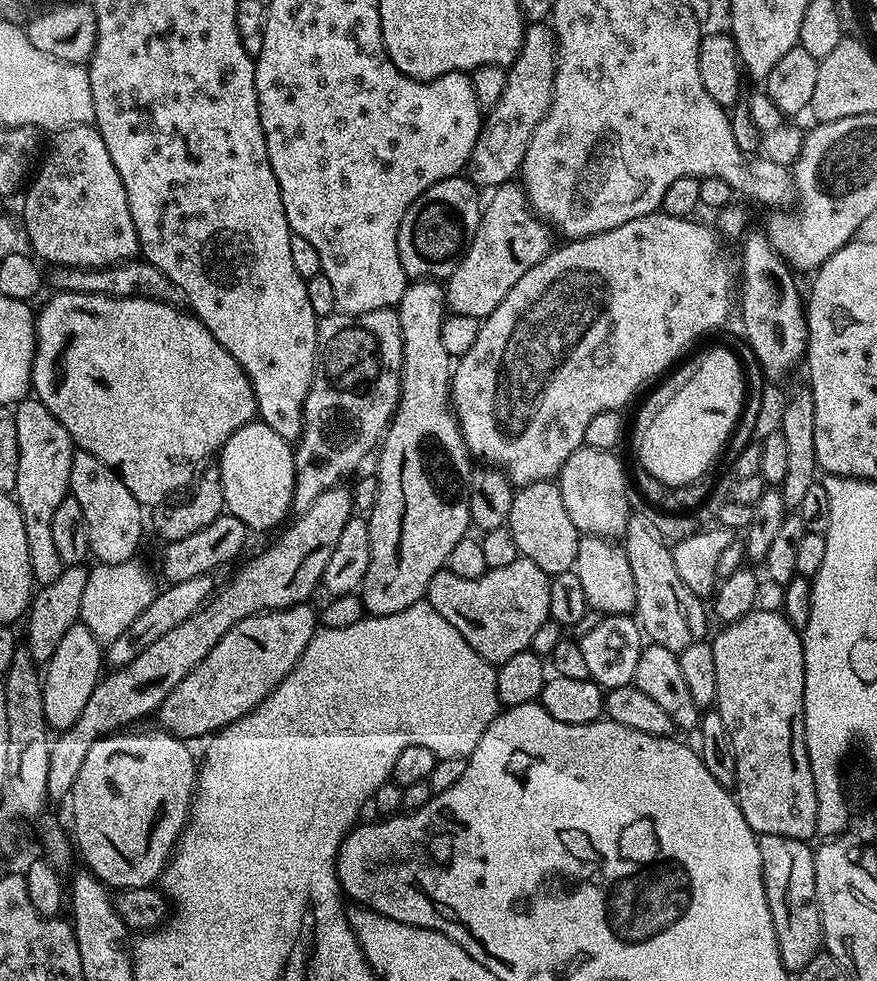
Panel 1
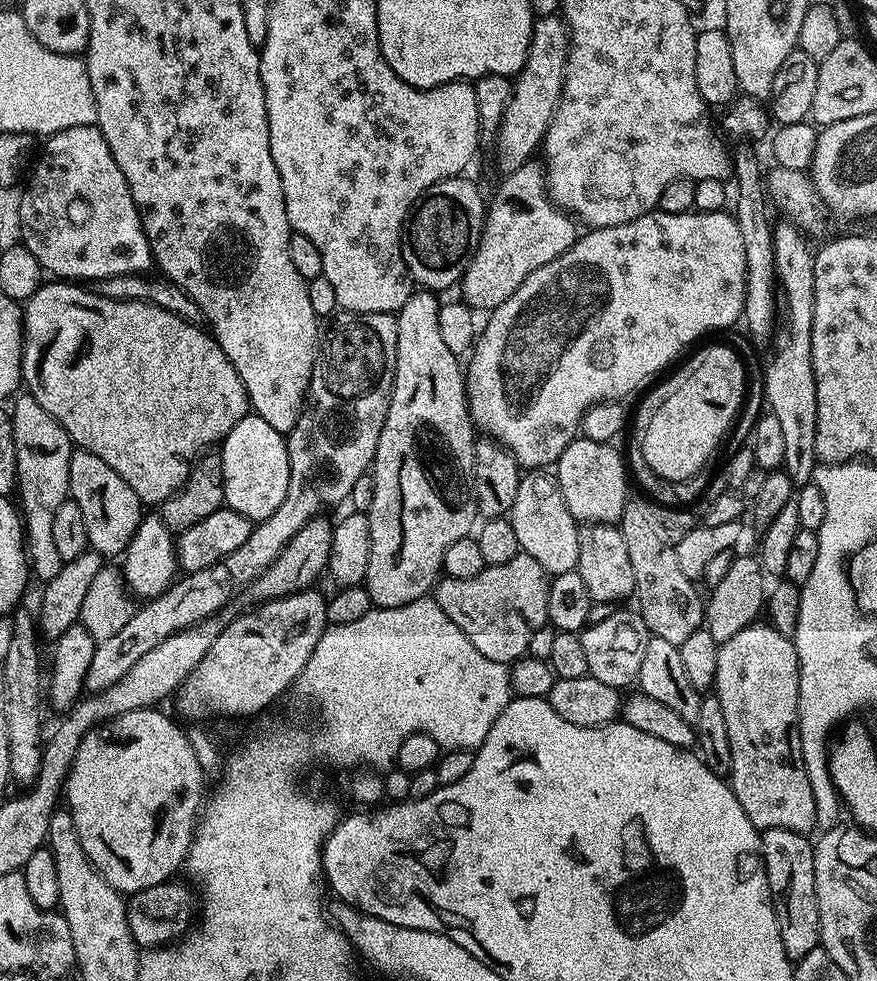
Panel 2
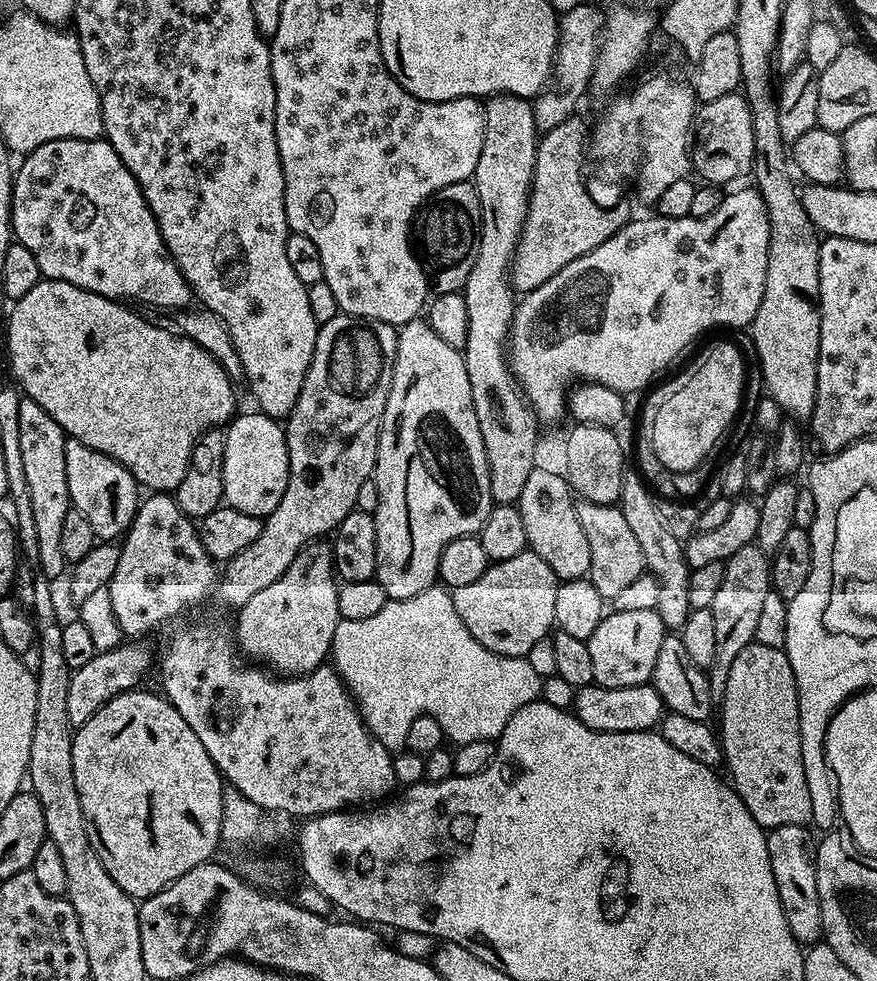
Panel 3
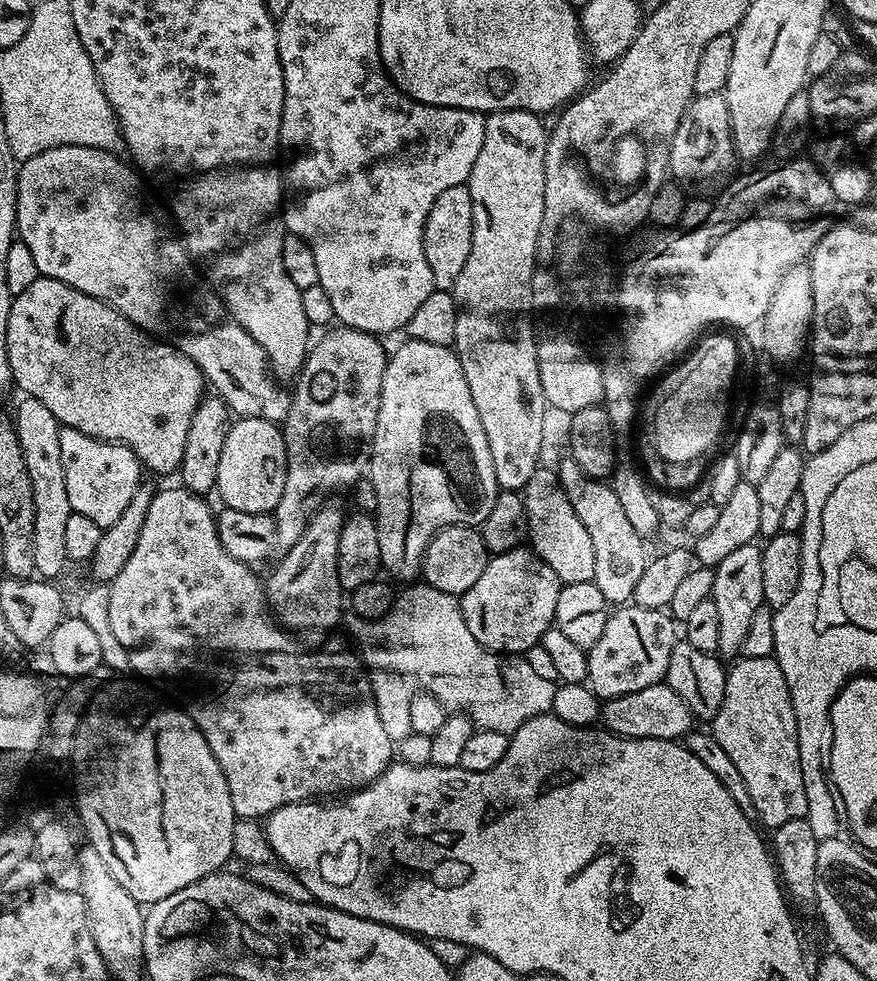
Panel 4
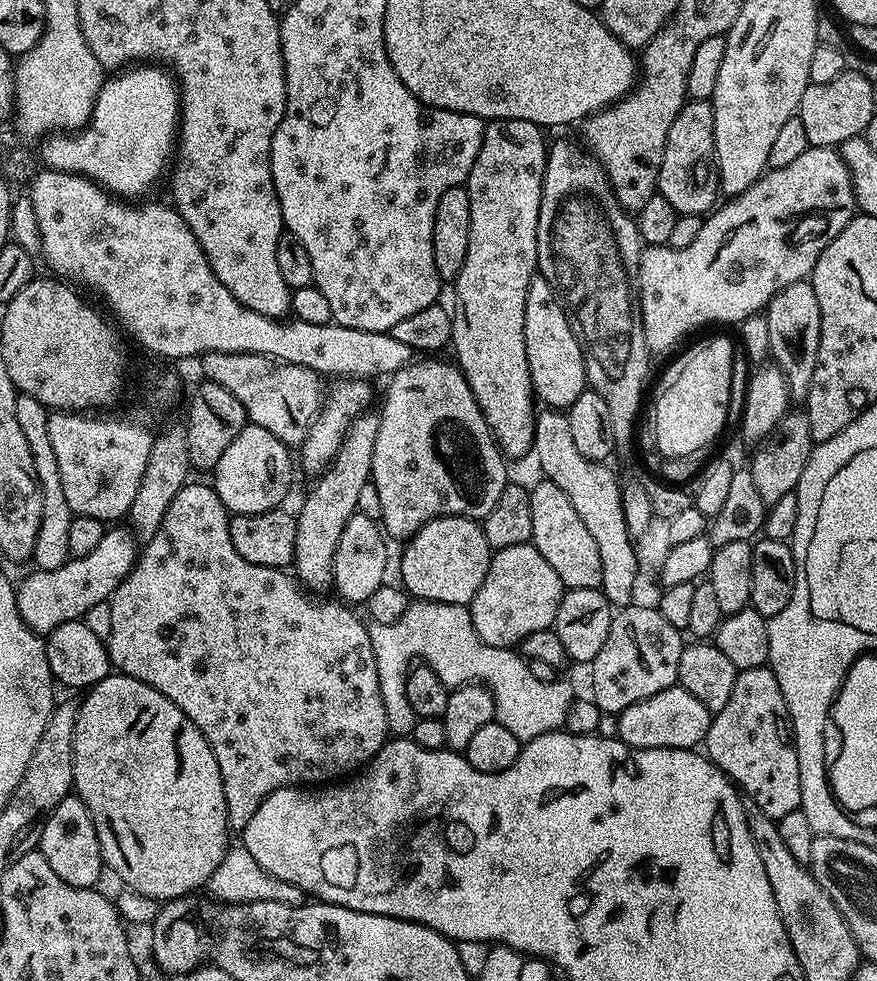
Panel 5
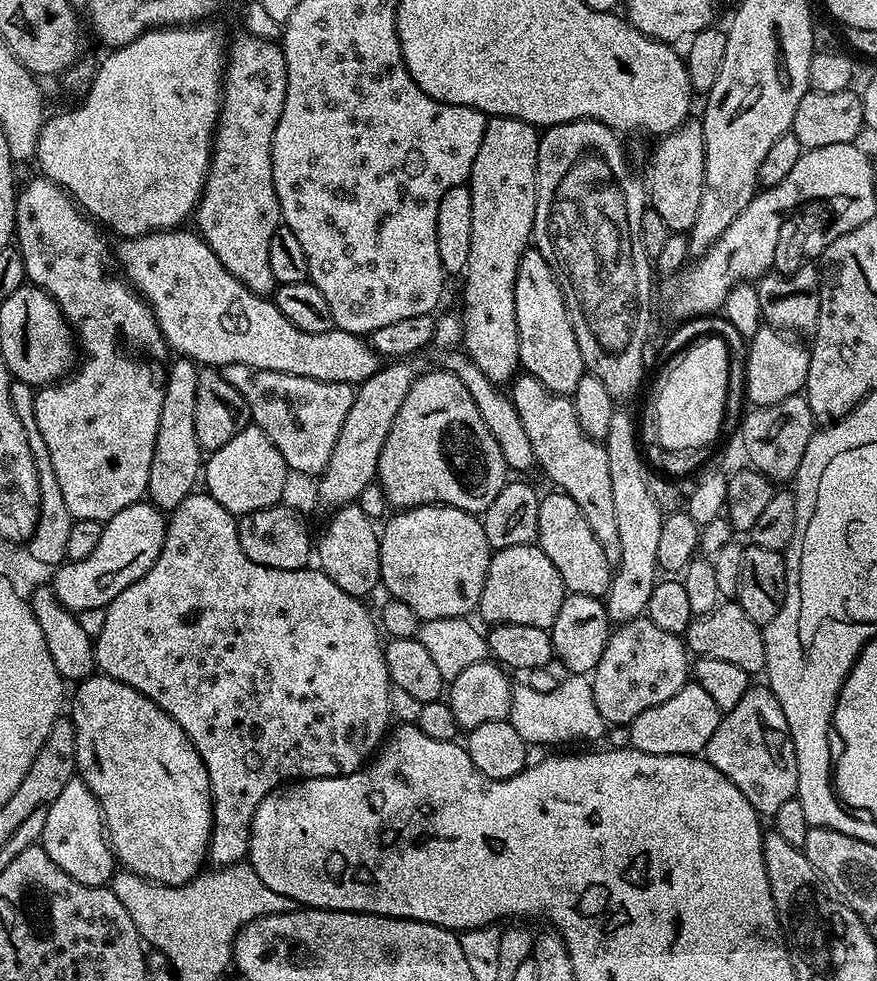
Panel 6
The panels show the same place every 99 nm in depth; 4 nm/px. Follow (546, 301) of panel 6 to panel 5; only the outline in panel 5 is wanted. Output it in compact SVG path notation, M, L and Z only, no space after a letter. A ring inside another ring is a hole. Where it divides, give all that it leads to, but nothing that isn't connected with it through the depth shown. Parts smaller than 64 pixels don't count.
M537 274L526 290L526 362L530 362L530 378L535 399L552 410L567 410L586 391L588 375L574 338L568 315L560 305L556 291Z

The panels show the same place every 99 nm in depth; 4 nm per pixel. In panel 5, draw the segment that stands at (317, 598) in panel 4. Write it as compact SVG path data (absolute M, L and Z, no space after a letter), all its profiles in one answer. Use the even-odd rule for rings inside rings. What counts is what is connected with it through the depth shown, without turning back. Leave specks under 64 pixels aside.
M366 410L358 418L354 418L348 433L344 435L338 454L329 462L327 468L315 477L316 485L309 490L300 512L295 513L296 537L292 555L294 575L305 589L313 593L324 594L327 593L324 592L327 588L329 591L333 587L334 550L338 546L338 538L342 538L342 529L346 522L350 522L350 518L357 511L362 486L371 481L372 455L379 425L380 417L372 410Z

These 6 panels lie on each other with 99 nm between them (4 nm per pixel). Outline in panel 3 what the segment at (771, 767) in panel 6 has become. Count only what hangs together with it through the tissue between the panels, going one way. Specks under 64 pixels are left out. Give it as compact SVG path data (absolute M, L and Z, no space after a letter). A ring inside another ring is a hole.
M750 643L738 658L734 658L734 666L730 666L730 674L726 678L726 694L724 700L718 706L718 716L720 712L720 724L718 723L718 735L720 738L720 748L724 752L723 763L728 764L730 783L742 798L746 810L760 823L761 828L771 830L778 826L794 826L795 824L804 826L811 821L812 811L810 810L810 790L806 786L806 770L802 762L802 742L800 741L800 719L798 718L798 694L796 693L796 683L794 682L794 670L790 666L790 658L784 653L783 648L774 646L762 646L758 643Z

